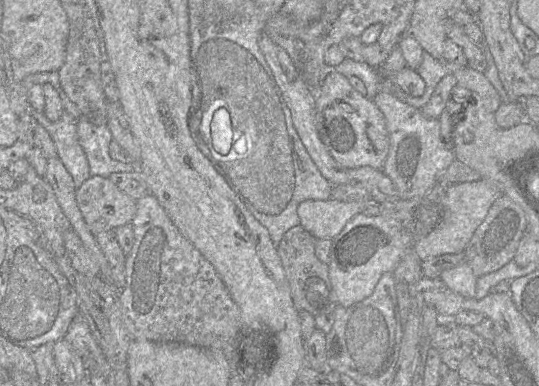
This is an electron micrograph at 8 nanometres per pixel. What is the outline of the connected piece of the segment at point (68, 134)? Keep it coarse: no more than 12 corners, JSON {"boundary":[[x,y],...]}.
{"boundary":[[30,113],[49,133],[58,158],[80,187],[92,175],[78,141],[77,120],[64,113],[52,122]]}

